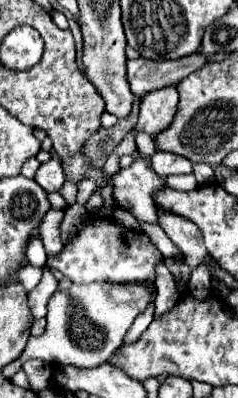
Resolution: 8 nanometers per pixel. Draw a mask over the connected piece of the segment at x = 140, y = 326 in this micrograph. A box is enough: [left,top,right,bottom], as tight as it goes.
[123,306,153,344]

